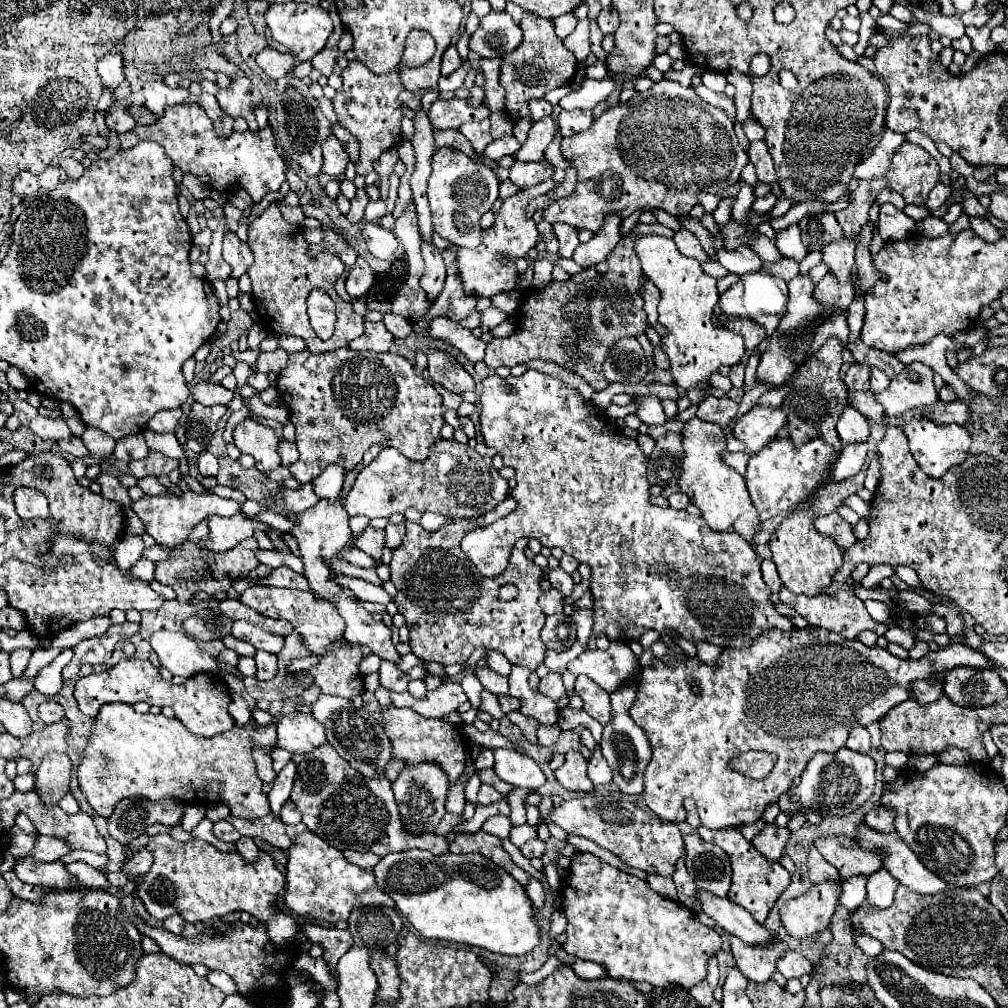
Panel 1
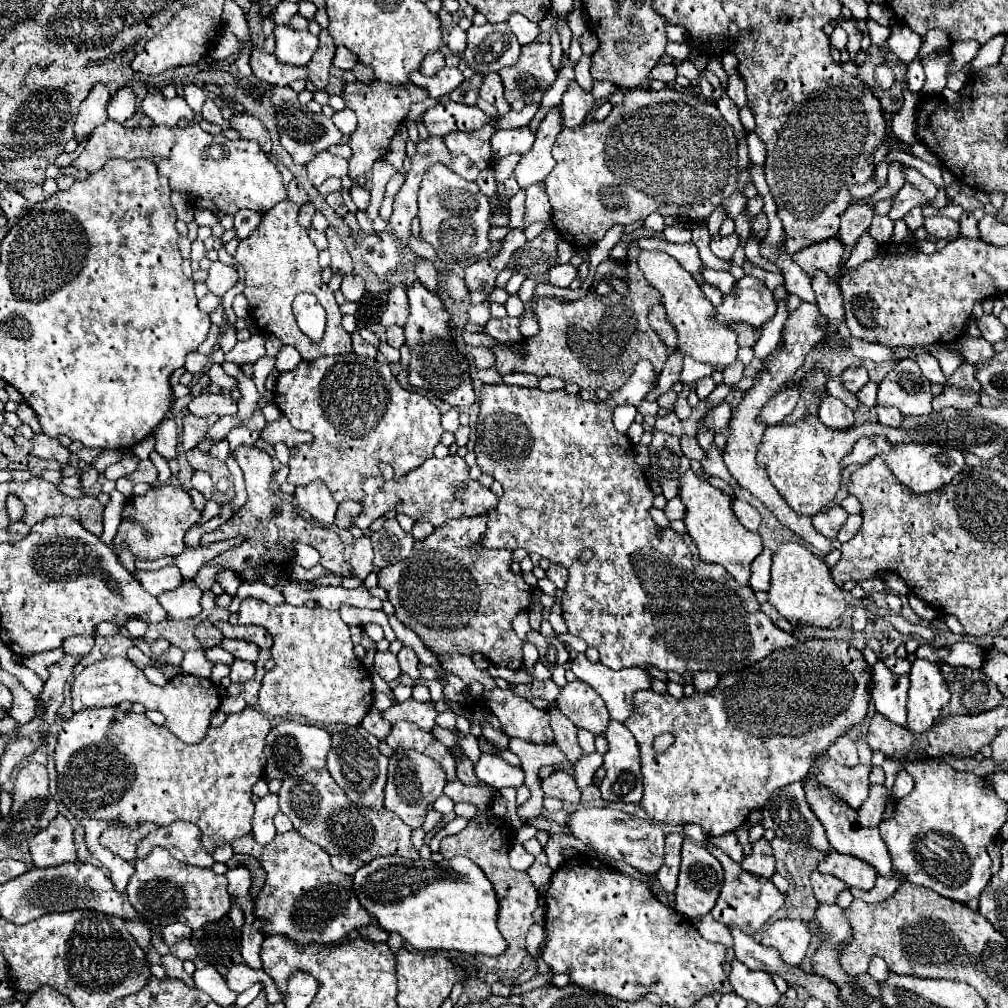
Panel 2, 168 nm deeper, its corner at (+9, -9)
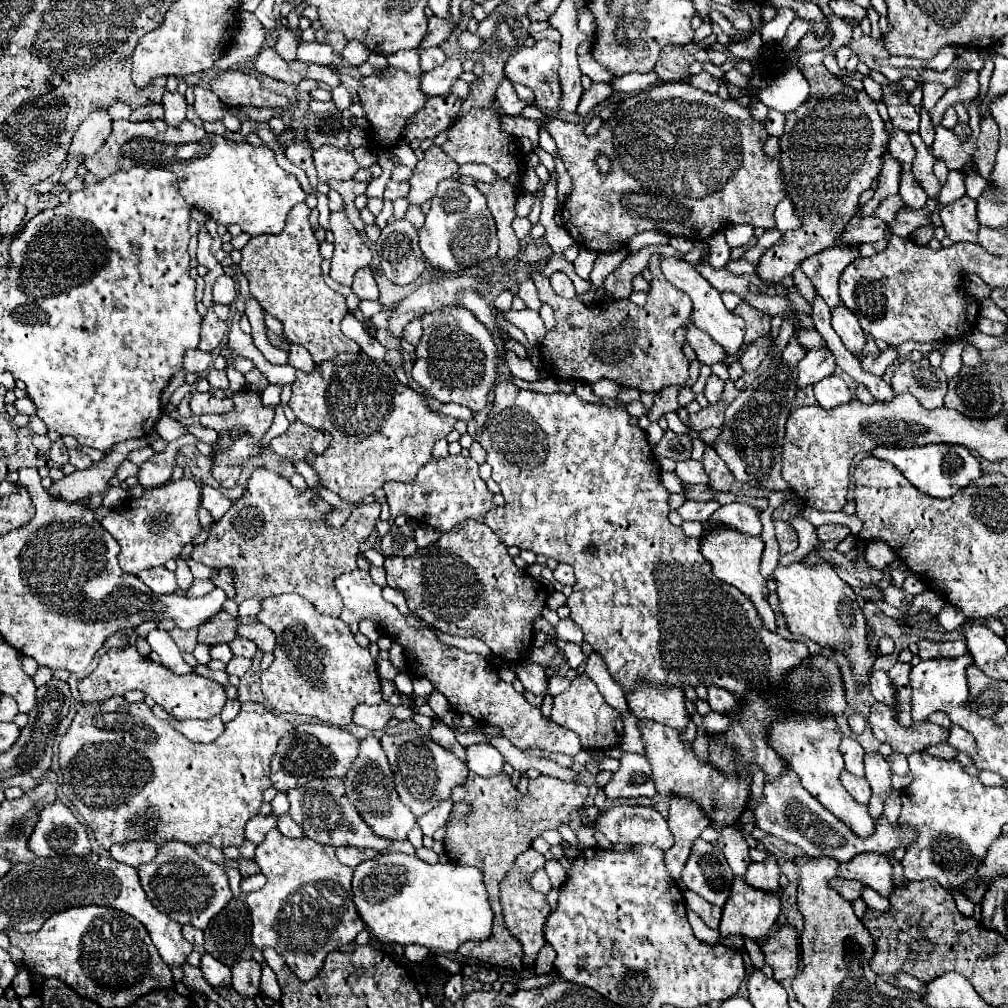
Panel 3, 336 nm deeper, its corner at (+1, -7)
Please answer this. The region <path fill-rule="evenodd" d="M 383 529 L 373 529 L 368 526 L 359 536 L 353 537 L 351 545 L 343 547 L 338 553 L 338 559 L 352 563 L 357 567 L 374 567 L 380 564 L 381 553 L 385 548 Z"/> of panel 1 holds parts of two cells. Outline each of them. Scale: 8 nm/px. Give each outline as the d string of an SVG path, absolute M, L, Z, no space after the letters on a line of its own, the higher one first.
M368 526L359 536L353 537L352 545L360 549L372 559L380 560L384 545L385 535L383 529L373 529Z
M352 544L343 547L343 549L339 551L338 559L347 561L348 563L352 563L352 565L363 568L376 568L377 565L380 564L380 560L372 559L371 557L369 557L369 555L364 553L360 549L354 548Z

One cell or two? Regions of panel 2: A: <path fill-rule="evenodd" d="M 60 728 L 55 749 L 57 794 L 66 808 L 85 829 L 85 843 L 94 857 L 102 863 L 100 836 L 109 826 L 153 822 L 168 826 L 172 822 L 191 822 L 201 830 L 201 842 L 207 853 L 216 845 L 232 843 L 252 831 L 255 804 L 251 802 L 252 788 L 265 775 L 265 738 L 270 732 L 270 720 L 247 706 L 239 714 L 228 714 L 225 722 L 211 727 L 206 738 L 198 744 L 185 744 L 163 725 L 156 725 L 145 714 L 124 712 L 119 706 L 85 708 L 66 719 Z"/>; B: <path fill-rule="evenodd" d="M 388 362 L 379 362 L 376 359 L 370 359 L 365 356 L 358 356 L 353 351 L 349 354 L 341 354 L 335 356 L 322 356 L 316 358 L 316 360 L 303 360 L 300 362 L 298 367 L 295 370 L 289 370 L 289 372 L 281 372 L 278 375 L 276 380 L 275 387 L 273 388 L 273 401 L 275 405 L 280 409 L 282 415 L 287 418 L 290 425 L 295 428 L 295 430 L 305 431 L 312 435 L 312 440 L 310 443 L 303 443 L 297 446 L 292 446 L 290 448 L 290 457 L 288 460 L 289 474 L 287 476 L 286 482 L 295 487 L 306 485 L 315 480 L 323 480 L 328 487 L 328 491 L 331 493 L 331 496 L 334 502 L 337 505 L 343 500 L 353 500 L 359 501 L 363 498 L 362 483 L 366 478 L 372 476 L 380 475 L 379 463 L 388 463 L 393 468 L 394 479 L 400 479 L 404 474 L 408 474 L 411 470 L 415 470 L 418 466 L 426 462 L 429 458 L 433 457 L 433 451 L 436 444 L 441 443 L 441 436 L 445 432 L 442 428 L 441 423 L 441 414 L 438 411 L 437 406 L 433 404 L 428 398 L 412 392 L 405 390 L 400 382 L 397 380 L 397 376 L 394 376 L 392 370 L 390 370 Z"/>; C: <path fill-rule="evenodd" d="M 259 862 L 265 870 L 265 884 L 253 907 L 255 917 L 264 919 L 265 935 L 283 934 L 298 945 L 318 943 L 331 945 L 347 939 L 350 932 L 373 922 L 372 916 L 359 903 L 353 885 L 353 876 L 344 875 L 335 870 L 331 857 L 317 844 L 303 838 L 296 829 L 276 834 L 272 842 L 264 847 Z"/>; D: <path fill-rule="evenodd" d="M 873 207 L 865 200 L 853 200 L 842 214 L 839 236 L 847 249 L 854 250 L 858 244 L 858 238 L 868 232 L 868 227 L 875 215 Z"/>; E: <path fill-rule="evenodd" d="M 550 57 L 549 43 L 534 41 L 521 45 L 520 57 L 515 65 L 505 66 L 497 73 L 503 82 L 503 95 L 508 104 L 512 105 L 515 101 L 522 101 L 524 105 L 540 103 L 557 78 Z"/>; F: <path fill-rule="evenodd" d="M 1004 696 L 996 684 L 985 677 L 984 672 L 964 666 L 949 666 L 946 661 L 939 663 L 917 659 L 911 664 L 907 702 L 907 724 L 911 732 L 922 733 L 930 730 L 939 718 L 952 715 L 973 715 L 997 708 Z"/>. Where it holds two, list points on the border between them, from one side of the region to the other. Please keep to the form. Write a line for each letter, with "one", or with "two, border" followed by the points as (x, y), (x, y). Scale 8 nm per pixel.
A: one
B: one
C: one
D: one
E: one
F: two, border (938, 663), (937, 665), (950, 692), (949, 699), (939, 710), (938, 715), (940, 717)

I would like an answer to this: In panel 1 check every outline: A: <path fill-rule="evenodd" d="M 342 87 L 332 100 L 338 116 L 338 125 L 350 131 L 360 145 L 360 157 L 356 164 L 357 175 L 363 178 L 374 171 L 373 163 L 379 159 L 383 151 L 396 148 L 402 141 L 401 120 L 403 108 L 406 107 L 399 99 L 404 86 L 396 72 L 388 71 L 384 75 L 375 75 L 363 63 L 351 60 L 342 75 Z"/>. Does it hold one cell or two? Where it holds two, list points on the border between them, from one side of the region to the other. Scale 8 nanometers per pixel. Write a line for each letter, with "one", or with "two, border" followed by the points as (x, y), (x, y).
A: one

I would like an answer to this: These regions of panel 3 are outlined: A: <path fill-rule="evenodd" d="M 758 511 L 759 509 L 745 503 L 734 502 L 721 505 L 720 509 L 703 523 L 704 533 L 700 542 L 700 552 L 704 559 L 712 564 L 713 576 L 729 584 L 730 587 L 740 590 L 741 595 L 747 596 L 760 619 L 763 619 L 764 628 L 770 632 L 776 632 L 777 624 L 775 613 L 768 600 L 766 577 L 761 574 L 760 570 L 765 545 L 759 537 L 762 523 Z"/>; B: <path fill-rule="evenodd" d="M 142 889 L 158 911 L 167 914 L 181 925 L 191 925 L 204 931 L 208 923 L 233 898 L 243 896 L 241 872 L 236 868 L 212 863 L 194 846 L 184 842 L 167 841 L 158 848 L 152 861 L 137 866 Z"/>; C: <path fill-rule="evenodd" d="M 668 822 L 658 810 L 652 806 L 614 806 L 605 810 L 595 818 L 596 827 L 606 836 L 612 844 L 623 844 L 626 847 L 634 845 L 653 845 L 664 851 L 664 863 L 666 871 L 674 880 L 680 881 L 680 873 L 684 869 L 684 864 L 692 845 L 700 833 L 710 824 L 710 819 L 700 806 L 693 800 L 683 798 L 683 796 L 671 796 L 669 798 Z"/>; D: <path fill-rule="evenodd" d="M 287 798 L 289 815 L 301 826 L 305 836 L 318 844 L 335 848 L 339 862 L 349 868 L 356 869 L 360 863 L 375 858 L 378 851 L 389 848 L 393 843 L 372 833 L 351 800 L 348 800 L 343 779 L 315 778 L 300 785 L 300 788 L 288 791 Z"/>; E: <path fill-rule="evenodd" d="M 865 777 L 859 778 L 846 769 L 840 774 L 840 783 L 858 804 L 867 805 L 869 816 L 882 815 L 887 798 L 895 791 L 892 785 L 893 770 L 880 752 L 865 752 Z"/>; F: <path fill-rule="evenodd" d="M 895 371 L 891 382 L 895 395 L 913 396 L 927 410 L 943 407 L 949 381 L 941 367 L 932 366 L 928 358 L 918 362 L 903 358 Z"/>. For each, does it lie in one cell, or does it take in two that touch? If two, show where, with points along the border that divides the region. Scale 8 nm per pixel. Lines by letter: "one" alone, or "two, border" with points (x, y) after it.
A: two, border (704, 532), (711, 528), (725, 526), (735, 528), (747, 535), (758, 536)
B: two, border (226, 869), (227, 883), (233, 896)
C: two, border (668, 822), (669, 831), (674, 841), (664, 851)
D: two, border (335, 849), (338, 846), (371, 847), (377, 852)
E: two, border (864, 777), (867, 779), (870, 789), (868, 804)
F: one

